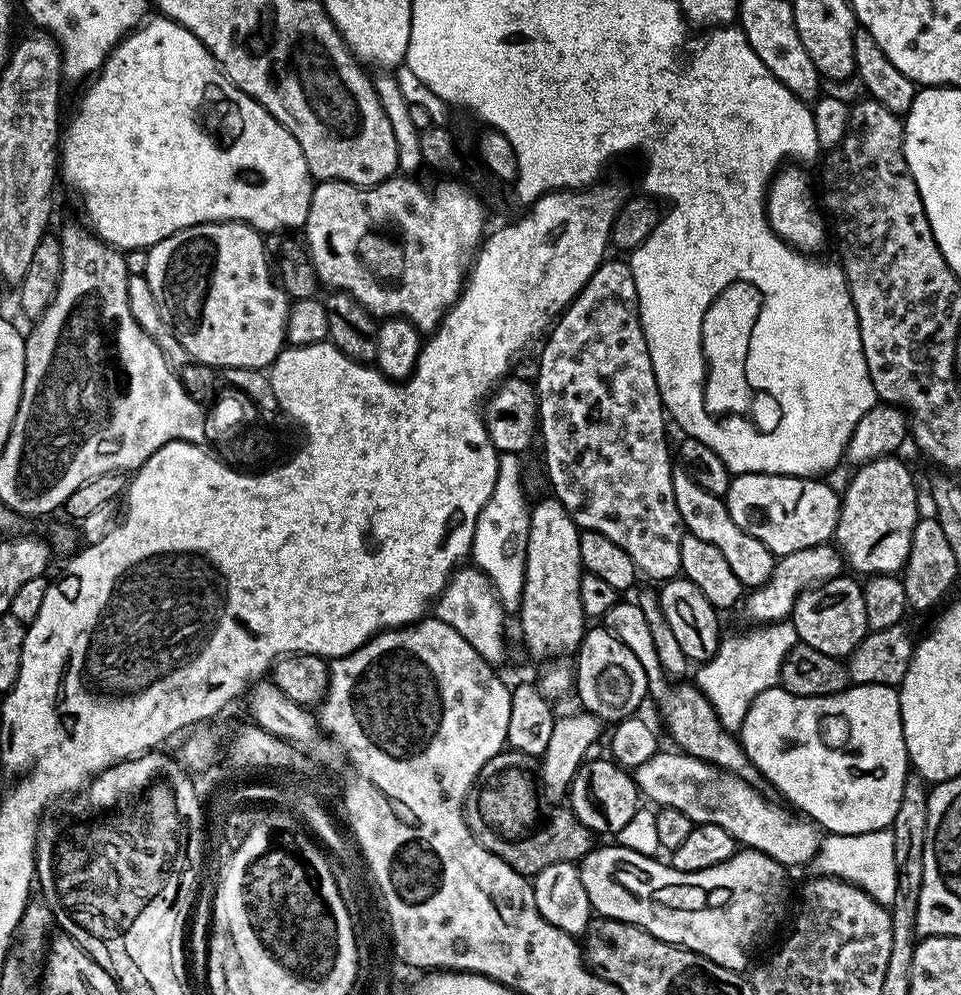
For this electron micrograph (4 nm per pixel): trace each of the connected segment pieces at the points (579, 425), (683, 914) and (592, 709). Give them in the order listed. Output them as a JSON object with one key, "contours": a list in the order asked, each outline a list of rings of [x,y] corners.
{"contours":[[[[605,259],[594,270],[594,274],[586,282],[586,286],[572,300],[571,304],[560,313],[558,319],[551,325],[546,339],[543,341],[544,349],[540,352],[540,373],[534,376],[536,397],[540,403],[540,422],[538,425],[539,443],[544,443],[544,464],[548,467],[548,480],[552,483],[551,495],[562,502],[562,506],[570,514],[577,528],[585,532],[606,534],[610,542],[622,546],[630,558],[634,558],[637,573],[649,576],[655,582],[674,580],[681,575],[682,538],[686,529],[682,518],[678,514],[678,502],[674,502],[674,482],[672,470],[674,456],[668,453],[668,436],[664,433],[664,420],[666,413],[664,403],[658,390],[658,382],[654,378],[654,366],[650,362],[650,350],[646,346],[646,338],[640,321],[640,307],[638,306],[638,290],[634,286],[632,265],[627,259]]],[[[619,844],[595,847],[579,861],[580,877],[590,898],[593,911],[601,918],[636,925],[667,944],[688,948],[700,956],[710,958],[723,968],[743,973],[749,967],[752,951],[768,940],[780,928],[784,915],[789,915],[788,876],[785,865],[774,862],[766,854],[753,848],[741,847],[726,862],[697,872],[683,872],[671,863],[659,864],[656,856],[638,854]]],[[[603,626],[596,628],[589,627],[583,638],[580,640],[580,646],[575,653],[574,659],[574,696],[580,699],[579,707],[583,711],[594,715],[603,722],[619,722],[628,716],[635,716],[641,711],[640,703],[645,699],[649,699],[648,679],[646,678],[646,670],[642,670],[642,662],[638,662],[638,658],[634,658],[634,654],[630,654],[630,650],[626,650],[626,646],[612,632],[606,631]]]]}

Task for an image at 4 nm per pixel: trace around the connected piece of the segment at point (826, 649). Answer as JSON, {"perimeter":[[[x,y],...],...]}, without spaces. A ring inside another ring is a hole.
{"perimeter":[[[841,574],[824,581],[823,584],[813,584],[800,593],[799,598],[794,602],[790,617],[797,641],[806,646],[814,646],[814,650],[822,650],[822,654],[841,658],[852,655],[852,651],[863,642],[869,630],[861,581],[851,578],[856,579],[851,575]]]}

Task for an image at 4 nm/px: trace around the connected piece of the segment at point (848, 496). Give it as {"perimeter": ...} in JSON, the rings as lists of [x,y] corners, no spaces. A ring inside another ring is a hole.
{"perimeter":[[[883,456],[855,469],[848,489],[842,492],[840,520],[836,523],[835,547],[847,567],[861,577],[899,573],[910,554],[910,538],[922,512],[916,505],[916,480],[896,456]]]}

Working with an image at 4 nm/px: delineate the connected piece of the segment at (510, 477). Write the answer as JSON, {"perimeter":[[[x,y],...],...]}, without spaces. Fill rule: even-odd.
{"perimeter":[[[506,452],[500,456],[498,478],[494,478],[494,490],[478,514],[478,522],[472,539],[470,560],[486,573],[500,599],[505,613],[512,614],[520,607],[524,593],[526,574],[526,550],[530,530],[530,500],[524,497],[524,464],[519,455]]]}

